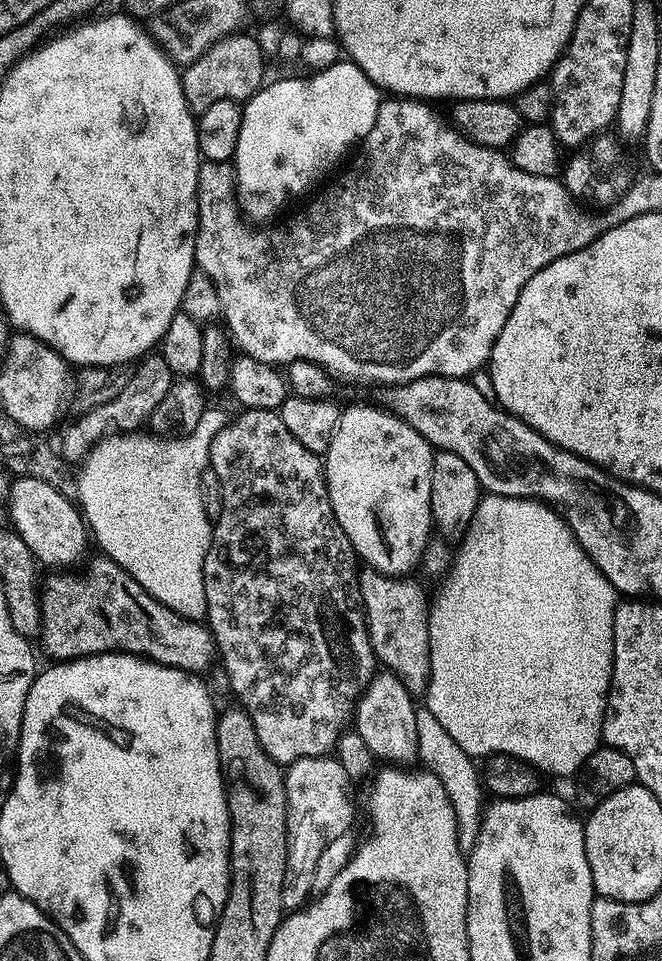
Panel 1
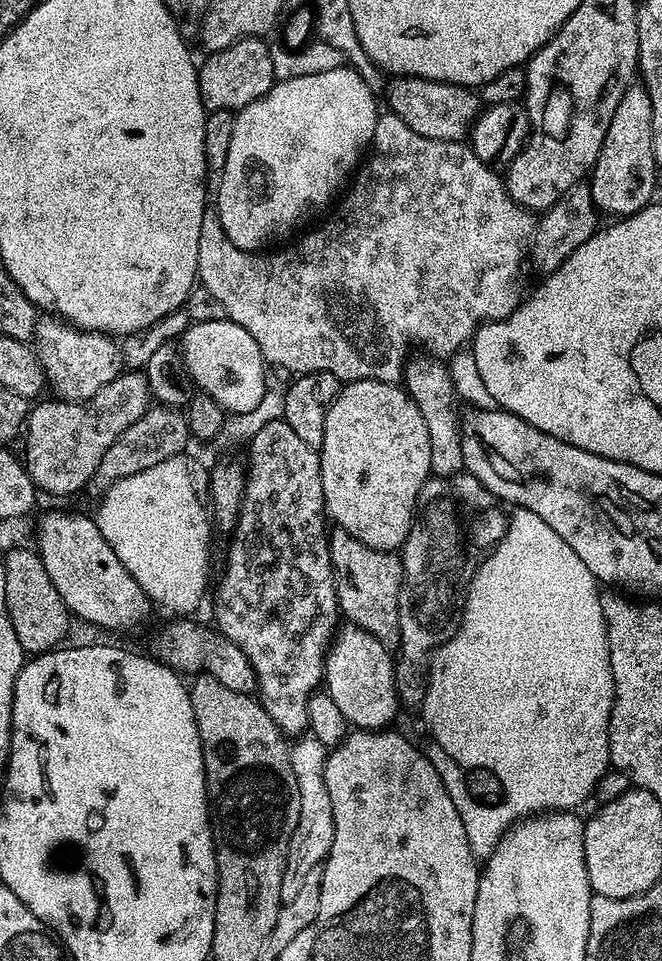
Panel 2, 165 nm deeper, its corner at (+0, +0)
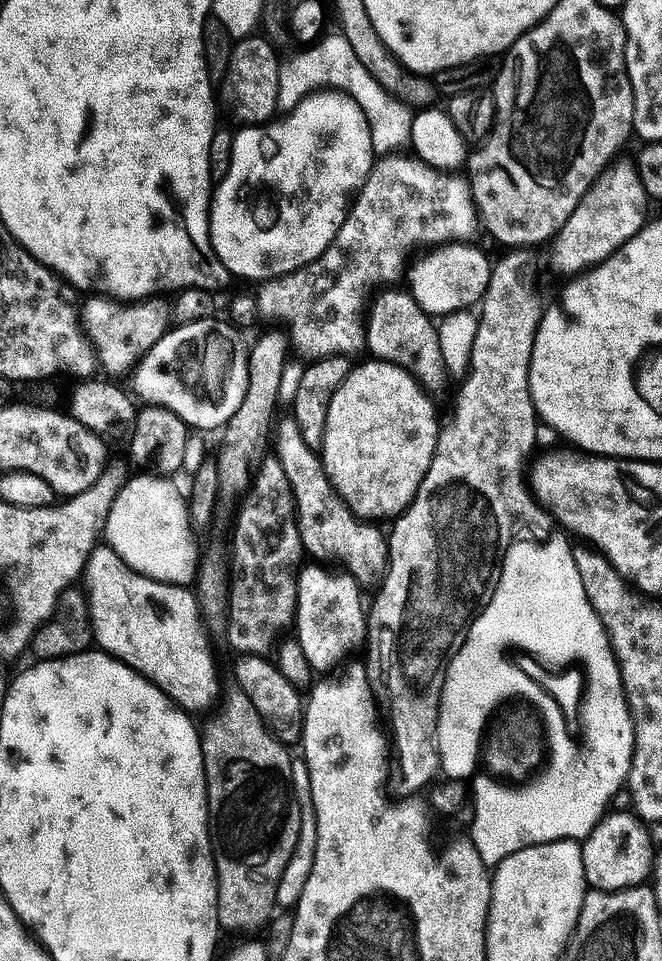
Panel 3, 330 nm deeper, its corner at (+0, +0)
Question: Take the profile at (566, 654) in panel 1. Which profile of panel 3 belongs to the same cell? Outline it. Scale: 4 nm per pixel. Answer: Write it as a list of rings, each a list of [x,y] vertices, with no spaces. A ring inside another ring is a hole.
[[[553,534],[540,543],[544,544],[516,542],[504,553],[498,586],[490,602],[472,621],[462,646],[454,653],[444,672],[436,727],[440,772],[445,777],[460,780],[460,772],[468,772],[468,768],[472,768],[472,756],[476,752],[476,736],[480,736],[480,724],[484,724],[488,708],[492,708],[492,704],[496,704],[500,696],[505,696],[506,688],[510,684],[506,665],[500,657],[500,648],[504,648],[504,644],[524,644],[524,648],[536,648],[536,652],[544,652],[544,656],[552,656],[552,660],[572,660],[572,656],[576,656],[584,660],[584,664],[588,664],[588,704],[584,704],[584,740],[588,748],[584,751],[584,768],[580,768],[580,780],[570,782],[570,786],[558,786],[556,780],[550,782],[548,776],[544,776],[544,781],[532,784],[532,788],[524,788],[520,792],[504,792],[504,788],[496,788],[496,784],[487,784],[485,780],[480,780],[480,792],[474,797],[474,843],[488,862],[505,860],[510,854],[535,844],[549,844],[555,840],[583,841],[606,814],[612,795],[619,788],[621,791],[625,787],[632,765],[634,726],[624,697],[620,668],[616,665],[616,656],[612,653],[602,622],[590,606],[586,590],[582,590],[582,578],[578,578],[578,566],[574,566],[572,557],[573,545],[567,544],[559,534]]]

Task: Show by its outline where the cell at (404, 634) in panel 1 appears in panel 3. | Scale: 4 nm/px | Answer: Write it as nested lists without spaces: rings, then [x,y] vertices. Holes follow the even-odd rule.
[[[285,418],[279,421],[274,432],[274,455],[282,462],[286,478],[292,487],[296,500],[296,525],[305,553],[316,562],[337,560],[347,575],[353,576],[361,586],[379,585],[388,568],[388,538],[379,532],[375,523],[361,520],[346,506],[346,502],[334,490],[324,469],[323,459],[317,449],[302,442],[302,434],[295,420]]]

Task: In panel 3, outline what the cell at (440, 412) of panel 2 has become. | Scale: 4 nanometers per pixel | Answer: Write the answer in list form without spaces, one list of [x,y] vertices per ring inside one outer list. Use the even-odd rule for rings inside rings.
[[[384,290],[379,293],[380,297],[376,301],[371,301],[370,307],[366,312],[366,348],[375,359],[385,360],[406,371],[419,382],[420,387],[429,394],[440,392],[444,388],[444,383],[450,380],[447,368],[444,367],[444,355],[440,345],[440,334],[437,325],[432,324],[428,317],[429,313],[413,298],[411,291],[392,292],[396,290]]]

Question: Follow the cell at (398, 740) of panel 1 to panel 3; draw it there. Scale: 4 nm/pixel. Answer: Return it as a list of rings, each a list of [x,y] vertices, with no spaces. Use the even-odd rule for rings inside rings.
[[[316,562],[309,565],[309,568],[301,567],[296,578],[294,639],[302,646],[302,654],[306,654],[306,662],[310,662],[313,673],[328,674],[335,664],[343,665],[349,659],[347,656],[365,643],[368,634],[366,604],[360,601],[362,588],[353,576],[339,571],[327,572],[324,569],[327,567]]]

